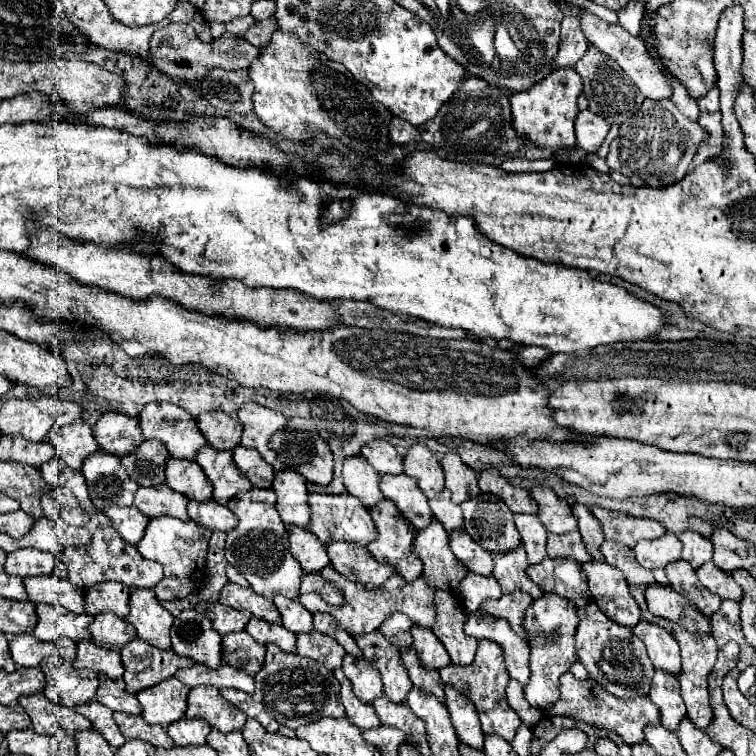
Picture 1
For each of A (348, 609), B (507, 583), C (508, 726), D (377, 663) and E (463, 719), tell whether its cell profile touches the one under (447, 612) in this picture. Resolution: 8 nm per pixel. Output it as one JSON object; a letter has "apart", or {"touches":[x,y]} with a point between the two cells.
{"A":{"touches":[435,609]},"B":"apart","C":{"touches":[471,661]},"D":"apart","E":"apart"}

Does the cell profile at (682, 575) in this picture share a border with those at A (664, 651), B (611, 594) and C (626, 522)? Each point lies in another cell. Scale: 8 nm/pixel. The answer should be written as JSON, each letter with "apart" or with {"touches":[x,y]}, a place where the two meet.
{"A":"apart","B":"apart","C":"apart"}

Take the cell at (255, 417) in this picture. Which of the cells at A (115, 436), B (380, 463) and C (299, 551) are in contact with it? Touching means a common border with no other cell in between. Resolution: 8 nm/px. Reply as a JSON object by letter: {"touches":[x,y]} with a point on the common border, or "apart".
{"A":"apart","B":"apart","C":"apart"}

